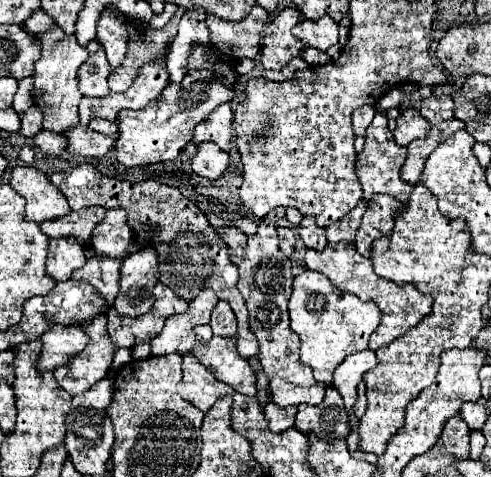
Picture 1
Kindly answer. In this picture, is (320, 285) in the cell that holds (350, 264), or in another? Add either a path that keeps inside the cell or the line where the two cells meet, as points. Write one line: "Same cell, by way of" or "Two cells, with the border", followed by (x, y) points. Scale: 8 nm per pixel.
Two cells, with the border (308, 269), (324, 274), (336, 288), (354, 294), (354, 296), (358, 296), (364, 302), (375, 302), (381, 310)

